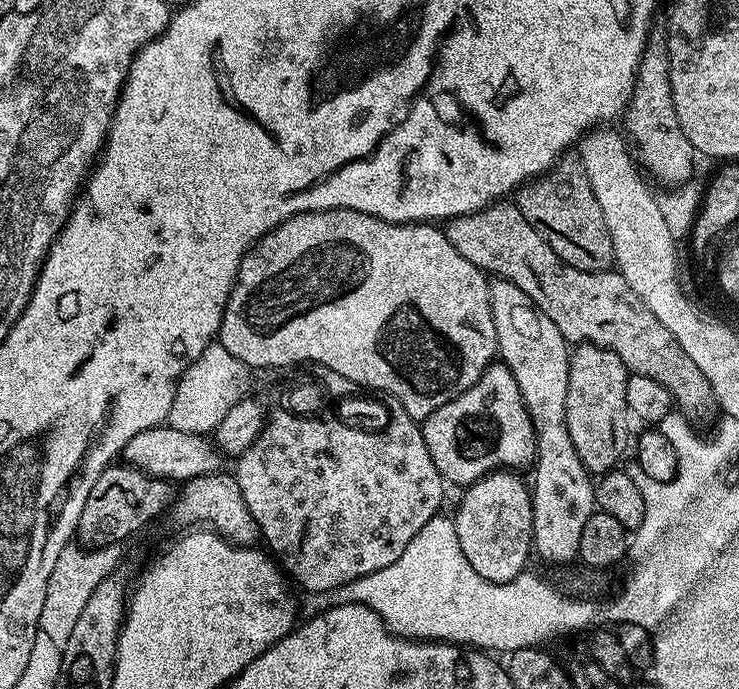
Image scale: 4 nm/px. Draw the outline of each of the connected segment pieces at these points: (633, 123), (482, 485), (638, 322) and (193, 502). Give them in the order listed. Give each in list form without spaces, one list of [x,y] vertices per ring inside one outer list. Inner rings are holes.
[[[653,35],[644,46],[644,56],[636,71],[636,85],[632,87],[632,95],[628,98],[628,107],[622,113],[623,120],[623,131],[631,147],[638,156],[640,151],[639,167],[649,177],[657,176],[662,183],[668,184],[664,186],[679,186],[693,179],[692,163],[698,160],[698,156],[690,138],[686,138],[678,122],[678,114],[674,110],[668,73],[668,46],[663,35]]]
[[[497,470],[476,480],[463,491],[465,493],[453,515],[455,534],[458,536],[458,544],[462,547],[466,560],[477,571],[479,577],[495,584],[505,584],[520,576],[527,567],[528,556],[531,557],[532,554],[533,506],[531,489],[517,476],[519,476],[517,473],[510,470]]]
[[[512,202],[489,204],[481,212],[457,216],[455,220],[447,221],[443,233],[450,246],[454,246],[466,262],[485,274],[503,277],[518,286],[522,294],[532,299],[537,310],[558,326],[565,340],[573,345],[587,342],[597,348],[609,348],[622,358],[631,375],[654,378],[654,382],[666,386],[675,407],[689,418],[713,411],[714,402],[706,402],[706,392],[688,384],[692,378],[682,376],[692,372],[682,372],[680,352],[676,350],[678,346],[674,346],[676,340],[670,340],[666,326],[658,326],[658,322],[654,324],[656,330],[650,330],[650,310],[640,301],[638,294],[630,290],[619,271],[587,272],[562,262]]]
[[[215,472],[209,476],[198,476],[193,480],[183,481],[170,505],[172,520],[176,524],[188,524],[184,526],[207,526],[233,544],[255,545],[258,540],[258,529],[250,510],[240,496],[240,487],[235,475],[224,475]]]

